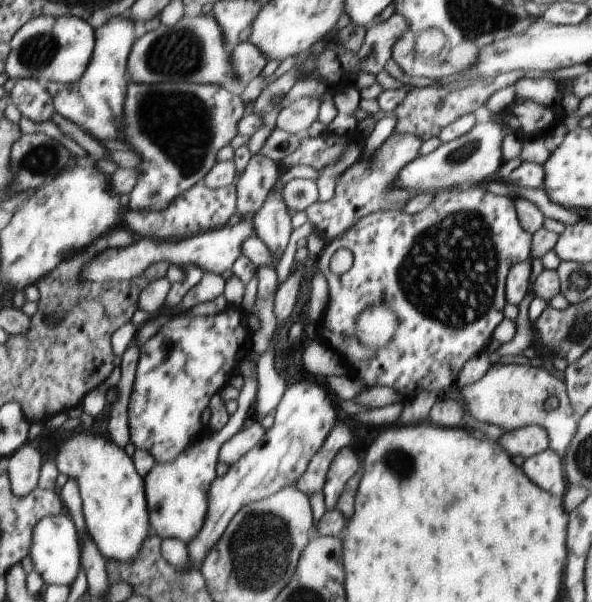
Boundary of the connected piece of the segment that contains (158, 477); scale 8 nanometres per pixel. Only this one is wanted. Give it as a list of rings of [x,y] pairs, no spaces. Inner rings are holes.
[[[243,377],[243,385],[236,399],[237,407],[233,415],[230,415],[229,423],[221,431],[195,441],[193,447],[188,447],[183,454],[177,455],[177,459],[173,459],[171,463],[155,463],[144,477],[153,533],[158,533],[163,539],[175,538],[187,543],[200,535],[205,519],[208,519],[209,495],[213,481],[218,477],[216,458],[219,457],[224,443],[245,426],[245,420],[249,417],[255,401],[256,389],[255,377]]]

